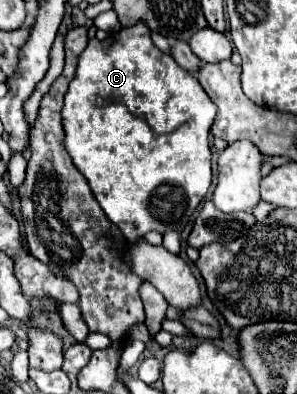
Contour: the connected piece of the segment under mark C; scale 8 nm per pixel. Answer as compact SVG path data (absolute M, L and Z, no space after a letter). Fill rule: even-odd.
M139 22L131 28L121 28L117 34L107 36L105 40L97 40L91 38L87 48L83 50L81 58L79 58L79 66L77 72L73 76L73 80L69 82L69 88L65 92L63 98L63 108L61 108L61 122L63 122L63 132L65 132L65 150L71 158L71 162L77 166L77 170L85 176L85 180L89 182L89 188L93 190L93 196L97 198L99 206L105 210L107 218L119 226L119 230L123 232L123 236L129 242L137 242L141 240L147 232L155 230L161 236L175 230L181 232L185 228L185 224L189 222L189 218L193 216L195 208L199 206L199 202L203 200L203 196L209 190L211 184L211 152L209 152L209 128L213 124L215 118L215 104L211 102L211 98L205 94L203 86L197 82L197 78L193 74L189 74L187 70L181 70L173 58L169 54L161 54L153 42L151 42L151 30Z

